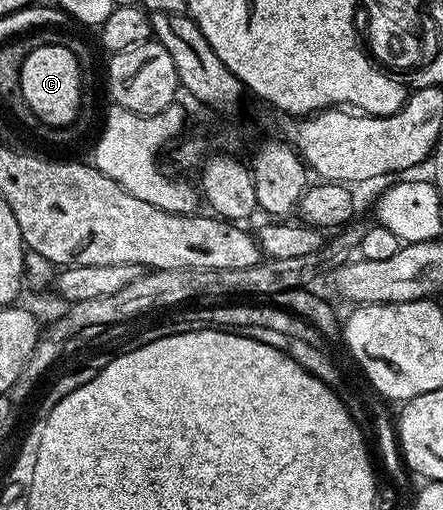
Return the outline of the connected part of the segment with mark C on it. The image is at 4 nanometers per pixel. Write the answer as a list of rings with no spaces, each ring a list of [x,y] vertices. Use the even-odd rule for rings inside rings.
[[[47,43],[35,48],[25,57],[21,69],[23,99],[30,105],[42,127],[70,126],[76,121],[83,95],[81,71],[83,66],[65,45]]]

